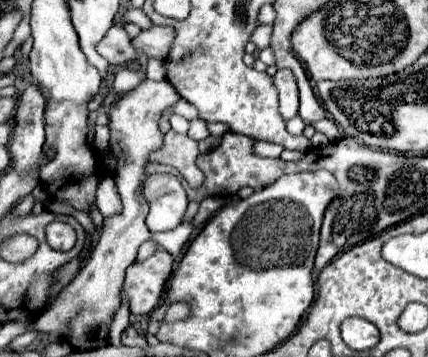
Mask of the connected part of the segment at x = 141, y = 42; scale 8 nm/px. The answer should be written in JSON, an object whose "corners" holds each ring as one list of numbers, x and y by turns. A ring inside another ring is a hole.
{"corners":[[152,26,146,32,140,32,134,40,134,48,142,48,150,58,164,60,166,52,170,50,170,44,174,40,174,28,168,26]]}

